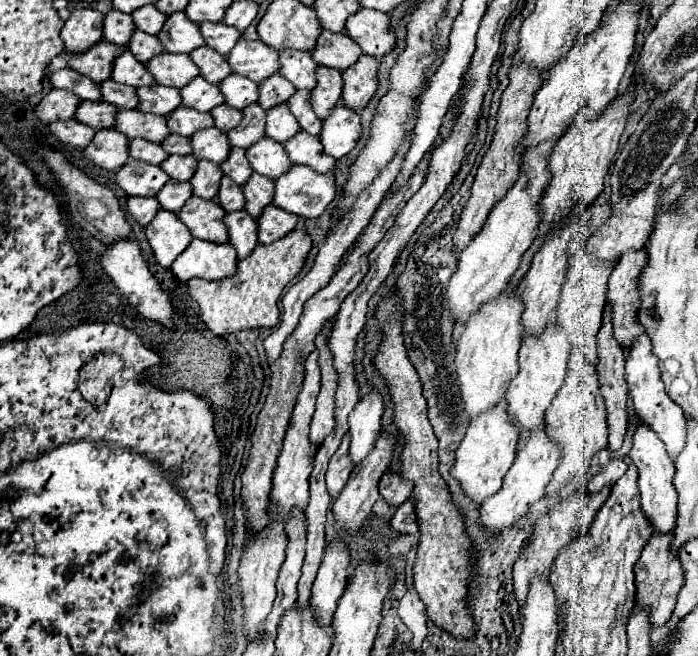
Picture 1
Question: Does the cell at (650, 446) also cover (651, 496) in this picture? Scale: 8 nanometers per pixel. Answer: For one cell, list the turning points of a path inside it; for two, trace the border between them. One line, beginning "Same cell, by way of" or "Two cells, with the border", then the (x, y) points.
Same cell, by way of (651, 473), (645, 483)

